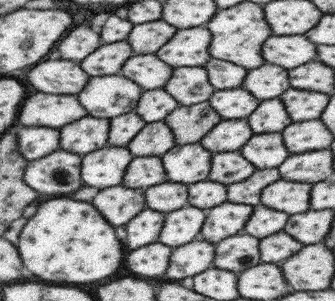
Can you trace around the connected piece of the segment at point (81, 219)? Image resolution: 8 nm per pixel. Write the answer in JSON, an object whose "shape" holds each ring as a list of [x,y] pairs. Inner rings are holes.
{"shape":[[[65,197],[49,199],[37,207],[37,213],[19,233],[17,251],[29,273],[55,283],[105,283],[117,273],[123,261],[123,247],[113,235],[113,227],[95,207]]]}

